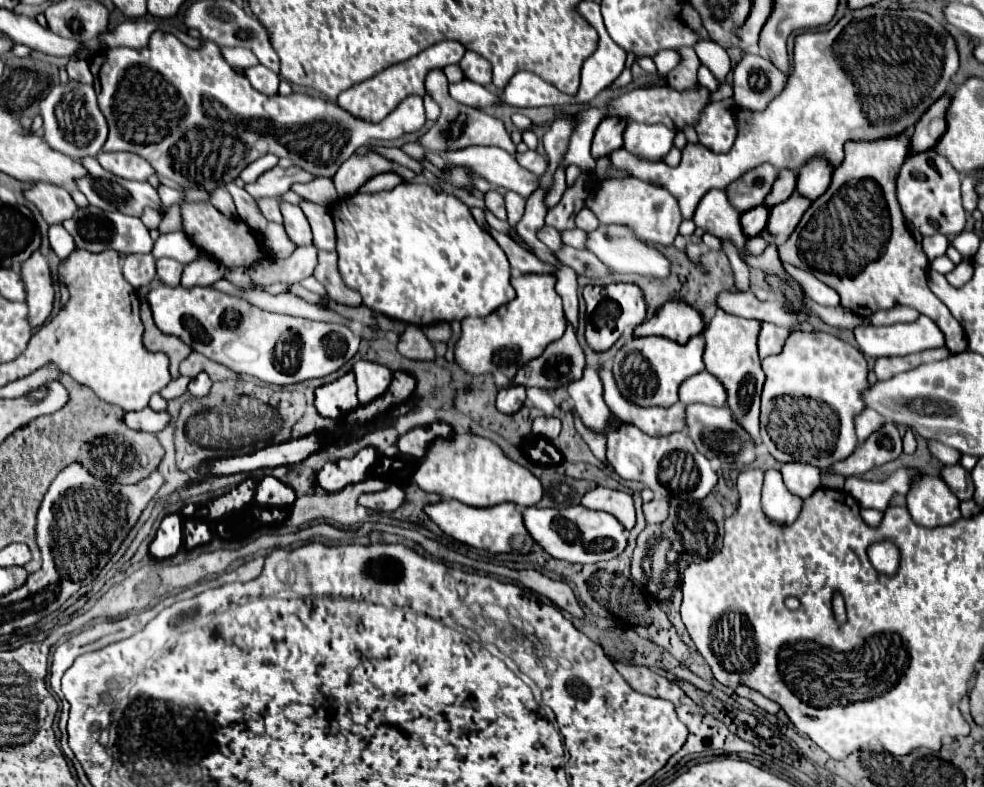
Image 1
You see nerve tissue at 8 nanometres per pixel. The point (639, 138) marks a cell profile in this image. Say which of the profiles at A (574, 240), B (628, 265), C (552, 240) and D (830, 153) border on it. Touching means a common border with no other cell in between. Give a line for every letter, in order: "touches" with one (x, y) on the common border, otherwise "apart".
A: apart
B: apart
C: apart
D: touches (640, 158)

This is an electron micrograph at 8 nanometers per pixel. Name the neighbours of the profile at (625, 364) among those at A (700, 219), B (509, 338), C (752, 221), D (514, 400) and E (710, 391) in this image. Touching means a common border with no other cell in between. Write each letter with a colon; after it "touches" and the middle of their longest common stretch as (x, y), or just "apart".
A: apart
B: apart
C: apart
D: apart
E: touches (684, 381)

